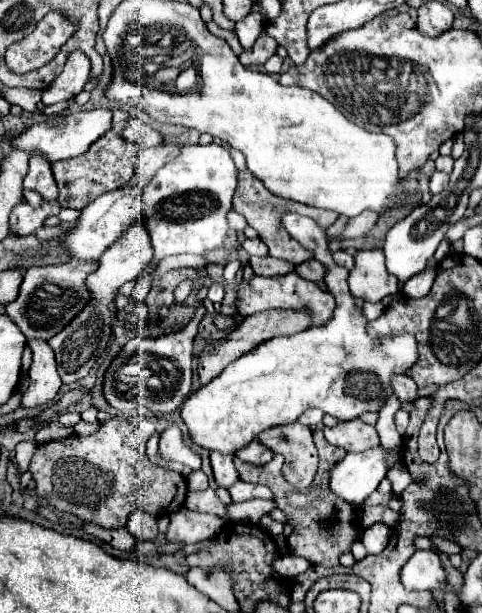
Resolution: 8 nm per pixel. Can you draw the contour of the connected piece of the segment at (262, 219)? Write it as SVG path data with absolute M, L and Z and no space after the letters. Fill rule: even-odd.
M248 171L240 175L240 183L238 183L238 189L236 189L236 195L234 195L234 211L238 211L240 215L246 217L248 225L254 227L258 233L260 233L260 239L268 245L270 249L270 255L272 257L278 257L278 259L286 259L290 263L302 263L306 261L308 257L312 257L300 243L296 243L296 239L292 239L290 235L286 235L284 231L280 231L280 219L282 219L282 211L296 211L300 215L308 215L312 219L316 219L318 223L322 223L322 227L328 227L332 225L338 215L332 213L332 211L322 211L322 209L314 209L314 207L308 207L308 205L302 205L302 203L290 203L290 201L284 201L280 197L274 197L270 191L266 191L266 187L254 179L254 175L250 175Z

